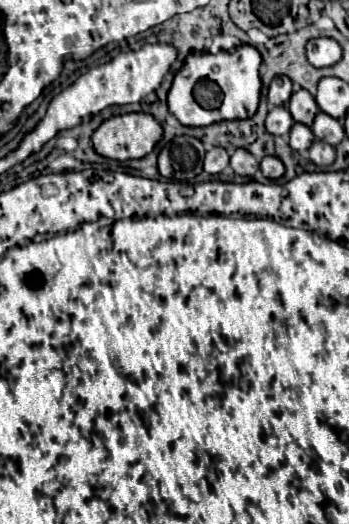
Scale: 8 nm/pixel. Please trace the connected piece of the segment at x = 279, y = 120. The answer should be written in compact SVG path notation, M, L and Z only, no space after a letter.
M276 106L268 112L266 118L266 130L274 136L286 136L290 128L294 126L294 118L286 106Z

